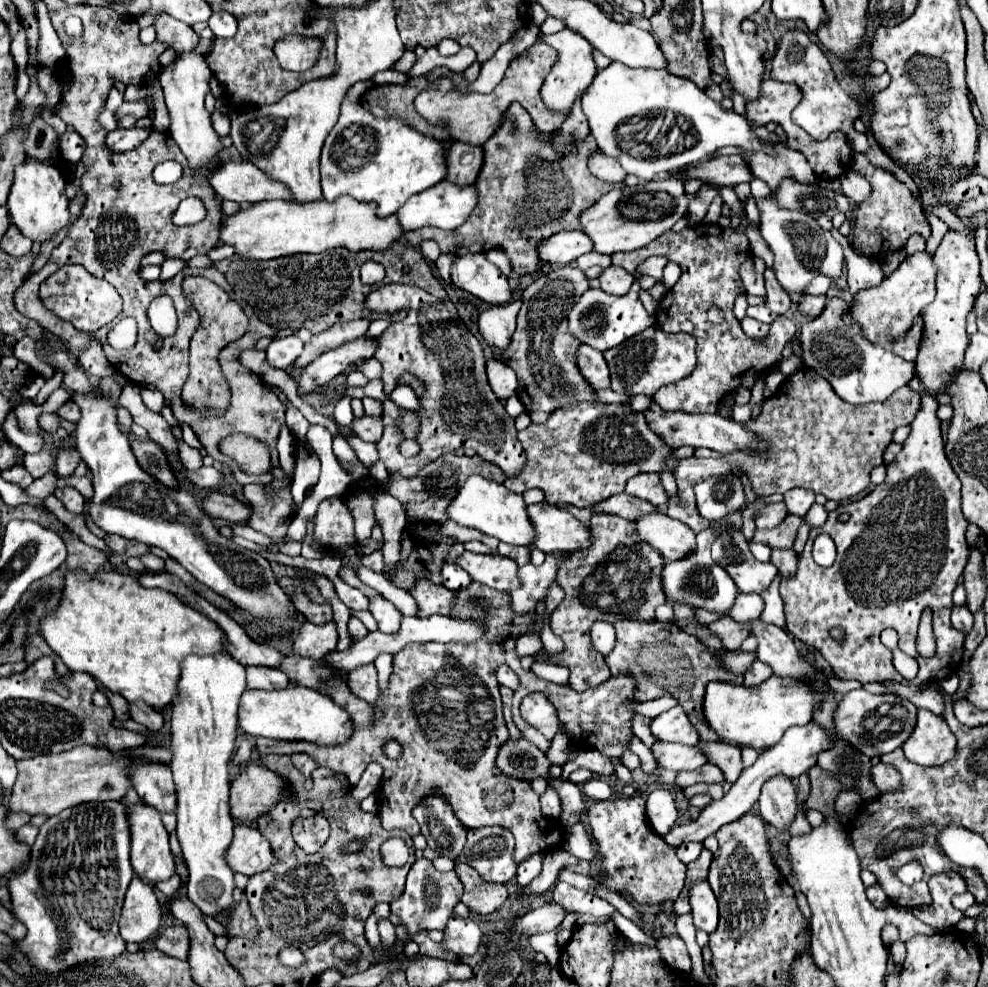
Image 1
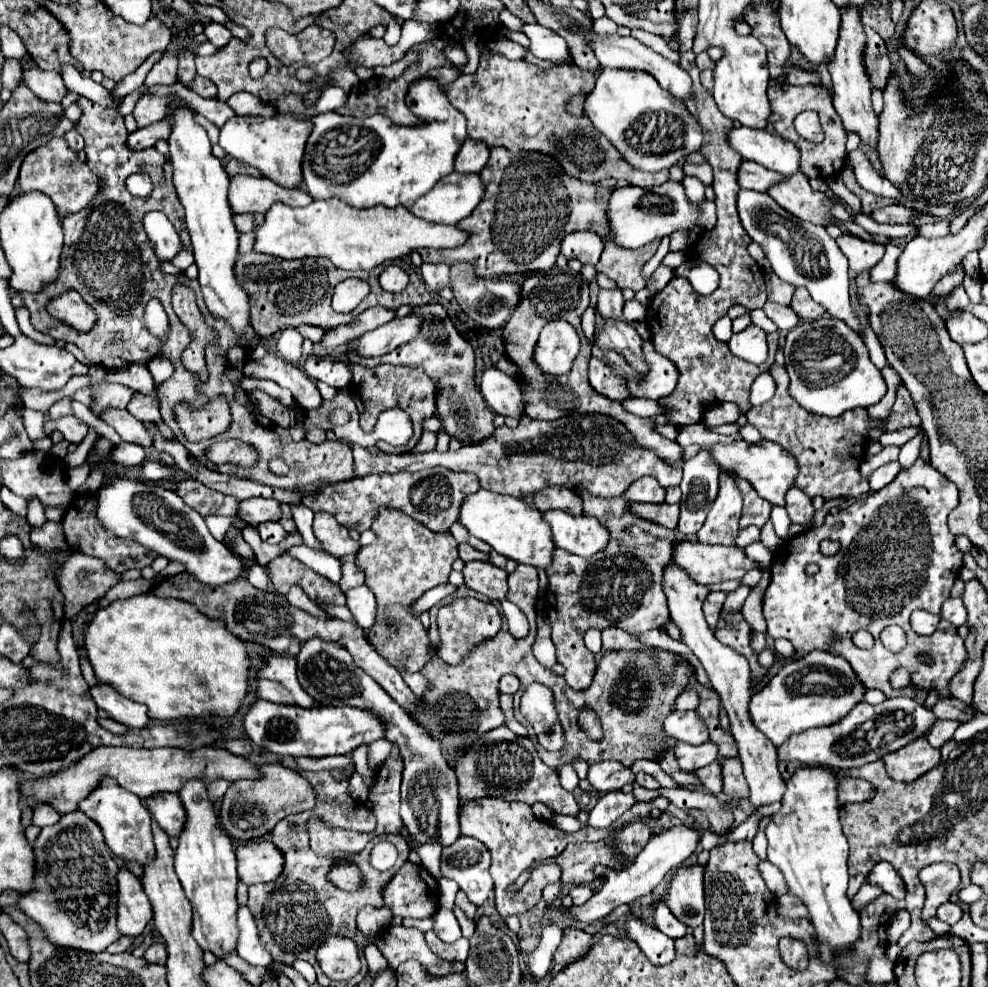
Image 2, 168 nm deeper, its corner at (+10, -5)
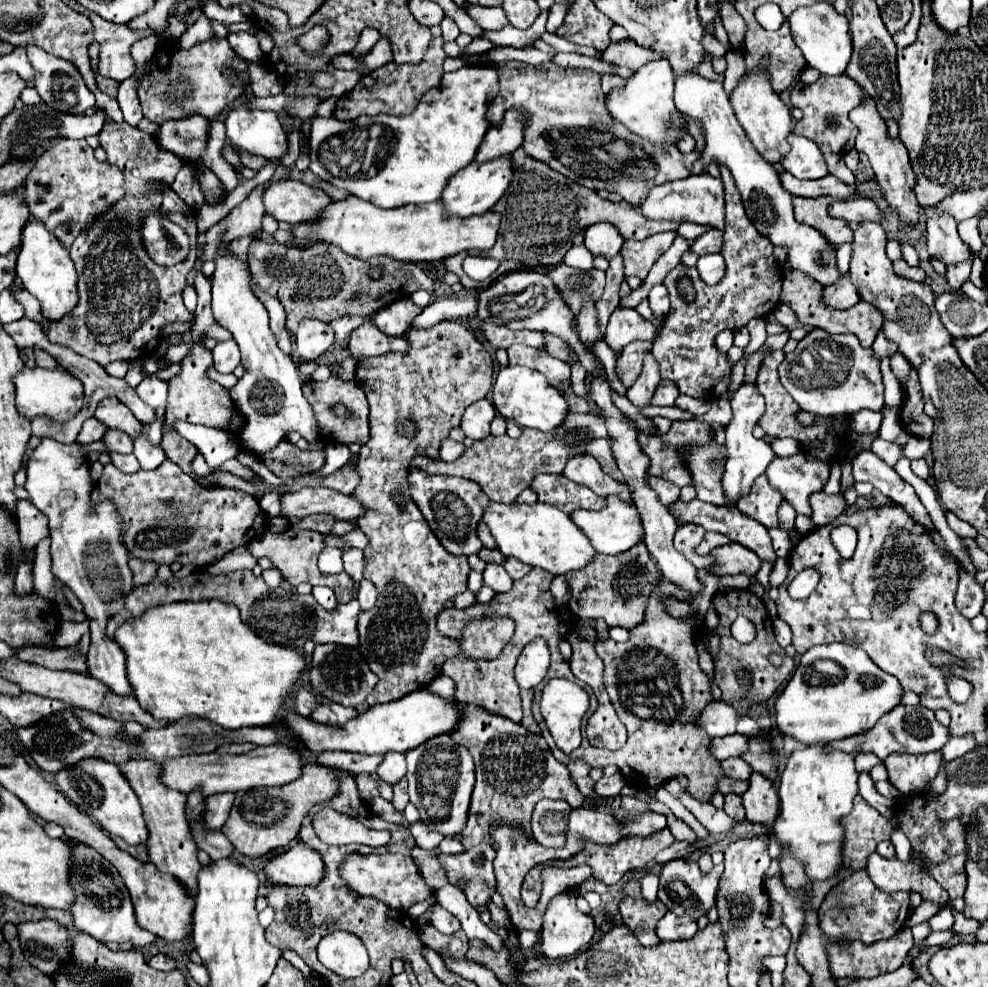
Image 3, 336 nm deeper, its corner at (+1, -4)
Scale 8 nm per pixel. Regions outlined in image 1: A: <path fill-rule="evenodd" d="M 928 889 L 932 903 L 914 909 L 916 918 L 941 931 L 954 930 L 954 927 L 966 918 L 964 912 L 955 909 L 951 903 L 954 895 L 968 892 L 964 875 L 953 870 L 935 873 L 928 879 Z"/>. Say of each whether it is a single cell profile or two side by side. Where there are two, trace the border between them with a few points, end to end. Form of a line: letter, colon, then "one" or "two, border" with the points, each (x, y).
A: one

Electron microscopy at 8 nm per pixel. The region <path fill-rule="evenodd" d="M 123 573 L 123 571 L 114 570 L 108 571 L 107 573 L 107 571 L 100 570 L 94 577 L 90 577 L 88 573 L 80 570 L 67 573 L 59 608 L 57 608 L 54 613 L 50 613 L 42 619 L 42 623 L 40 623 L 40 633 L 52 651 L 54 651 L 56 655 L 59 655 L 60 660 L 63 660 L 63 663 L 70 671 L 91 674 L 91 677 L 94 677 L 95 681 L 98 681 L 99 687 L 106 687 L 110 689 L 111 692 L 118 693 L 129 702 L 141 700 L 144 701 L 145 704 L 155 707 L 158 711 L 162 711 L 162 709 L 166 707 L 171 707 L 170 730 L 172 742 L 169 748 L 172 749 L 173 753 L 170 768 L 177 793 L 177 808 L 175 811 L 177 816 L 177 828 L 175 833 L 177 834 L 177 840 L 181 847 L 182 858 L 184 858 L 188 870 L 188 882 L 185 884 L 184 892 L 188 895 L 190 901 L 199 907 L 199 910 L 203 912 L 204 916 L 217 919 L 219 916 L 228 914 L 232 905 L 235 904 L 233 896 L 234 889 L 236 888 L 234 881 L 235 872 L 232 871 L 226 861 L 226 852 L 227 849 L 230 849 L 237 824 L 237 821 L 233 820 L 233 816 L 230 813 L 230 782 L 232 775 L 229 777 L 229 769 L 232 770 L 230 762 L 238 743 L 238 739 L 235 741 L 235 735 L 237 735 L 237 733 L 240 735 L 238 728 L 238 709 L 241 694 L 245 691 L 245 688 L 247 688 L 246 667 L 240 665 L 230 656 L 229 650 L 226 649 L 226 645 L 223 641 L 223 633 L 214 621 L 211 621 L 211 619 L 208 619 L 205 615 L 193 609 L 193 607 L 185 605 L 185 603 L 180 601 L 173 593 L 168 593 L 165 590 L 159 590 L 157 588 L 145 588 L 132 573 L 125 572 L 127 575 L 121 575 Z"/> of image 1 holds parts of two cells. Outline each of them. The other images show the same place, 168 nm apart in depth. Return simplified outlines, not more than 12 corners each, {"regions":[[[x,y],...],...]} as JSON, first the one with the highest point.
{"regions":[[[67,573],[40,633],[70,671],[162,711],[214,621],[132,573]],[[190,655],[170,706],[184,892],[228,914],[246,667]]]}

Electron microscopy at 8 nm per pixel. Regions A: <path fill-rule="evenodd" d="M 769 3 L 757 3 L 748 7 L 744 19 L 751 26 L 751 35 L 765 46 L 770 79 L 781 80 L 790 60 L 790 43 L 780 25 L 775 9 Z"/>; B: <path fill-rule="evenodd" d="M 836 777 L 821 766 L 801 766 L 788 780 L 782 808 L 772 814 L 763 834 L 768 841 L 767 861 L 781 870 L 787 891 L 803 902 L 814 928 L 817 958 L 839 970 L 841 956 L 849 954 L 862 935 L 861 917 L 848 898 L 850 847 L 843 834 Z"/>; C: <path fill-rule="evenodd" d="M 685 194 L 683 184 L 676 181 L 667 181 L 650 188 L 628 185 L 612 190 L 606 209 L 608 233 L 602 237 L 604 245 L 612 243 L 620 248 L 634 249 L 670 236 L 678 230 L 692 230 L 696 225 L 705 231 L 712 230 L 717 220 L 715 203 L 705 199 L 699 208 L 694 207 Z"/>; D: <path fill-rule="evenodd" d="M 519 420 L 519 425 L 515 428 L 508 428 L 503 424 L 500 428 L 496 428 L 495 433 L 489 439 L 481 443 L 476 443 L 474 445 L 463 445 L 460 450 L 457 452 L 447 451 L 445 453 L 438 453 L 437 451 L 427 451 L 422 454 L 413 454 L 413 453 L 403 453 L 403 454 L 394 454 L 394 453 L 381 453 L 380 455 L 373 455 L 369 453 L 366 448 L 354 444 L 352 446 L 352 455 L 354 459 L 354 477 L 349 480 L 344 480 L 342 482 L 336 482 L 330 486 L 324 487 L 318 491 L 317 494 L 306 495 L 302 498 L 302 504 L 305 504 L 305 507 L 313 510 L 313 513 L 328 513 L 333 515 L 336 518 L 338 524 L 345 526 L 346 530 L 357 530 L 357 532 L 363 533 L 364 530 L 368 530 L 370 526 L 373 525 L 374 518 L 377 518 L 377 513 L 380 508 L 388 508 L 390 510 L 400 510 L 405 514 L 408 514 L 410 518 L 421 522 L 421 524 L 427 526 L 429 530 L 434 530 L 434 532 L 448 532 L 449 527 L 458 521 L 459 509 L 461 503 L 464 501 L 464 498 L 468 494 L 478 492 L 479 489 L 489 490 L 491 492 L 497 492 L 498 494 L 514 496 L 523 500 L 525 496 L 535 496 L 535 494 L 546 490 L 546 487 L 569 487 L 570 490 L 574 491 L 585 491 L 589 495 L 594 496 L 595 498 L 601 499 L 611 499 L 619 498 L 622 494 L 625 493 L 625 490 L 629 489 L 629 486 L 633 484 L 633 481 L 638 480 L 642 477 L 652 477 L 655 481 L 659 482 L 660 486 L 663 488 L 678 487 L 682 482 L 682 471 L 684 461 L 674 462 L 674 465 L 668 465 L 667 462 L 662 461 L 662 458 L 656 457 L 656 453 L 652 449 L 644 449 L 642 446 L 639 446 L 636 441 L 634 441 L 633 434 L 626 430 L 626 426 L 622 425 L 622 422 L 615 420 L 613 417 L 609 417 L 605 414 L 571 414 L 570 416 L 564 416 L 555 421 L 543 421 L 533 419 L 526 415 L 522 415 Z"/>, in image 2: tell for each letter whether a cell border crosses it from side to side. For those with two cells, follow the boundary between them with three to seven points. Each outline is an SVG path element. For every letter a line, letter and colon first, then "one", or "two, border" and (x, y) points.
A: one
B: one
C: one
D: two, border (354, 477), (370, 473), (395, 473), (443, 467), (470, 472), (481, 488)

